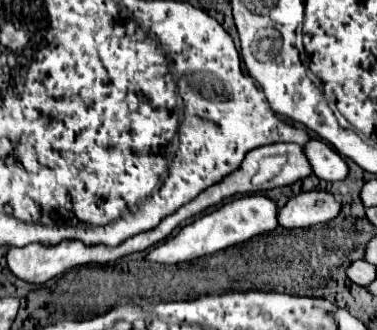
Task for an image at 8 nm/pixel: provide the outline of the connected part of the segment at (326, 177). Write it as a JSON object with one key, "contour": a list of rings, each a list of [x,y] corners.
{"contour":[[[311,139],[307,141],[305,149],[305,157],[309,159],[309,165],[313,169],[313,173],[323,179],[323,181],[341,181],[347,177],[349,169],[343,161],[341,155],[337,155],[337,151],[333,151],[329,145],[325,145],[323,141]]]}

